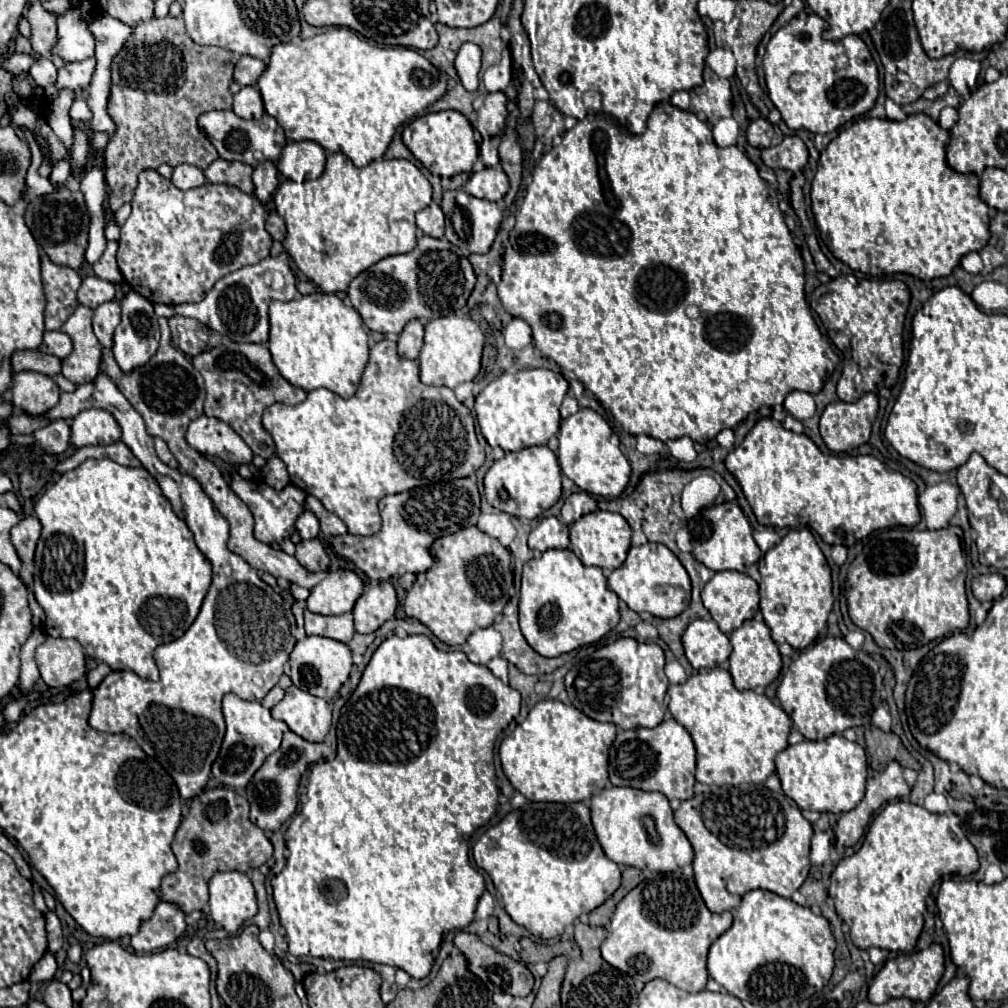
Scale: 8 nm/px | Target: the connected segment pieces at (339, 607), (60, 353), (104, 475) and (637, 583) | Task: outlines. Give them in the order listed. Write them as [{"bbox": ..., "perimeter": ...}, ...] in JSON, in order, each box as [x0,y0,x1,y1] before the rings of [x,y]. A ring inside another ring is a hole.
[{"bbox":[306,571,364,615],"perimeter":[[[330,571],[316,587],[310,589],[306,609],[318,615],[342,615],[352,611],[356,599],[362,595],[364,583],[354,571]]]},{"bbox":[40,331,72,359],"perimeter":[[[46,331],[44,333],[44,343],[40,345],[40,351],[64,359],[72,351],[72,339],[62,331]]]},{"bbox":[32,459,212,679],"perimeter":[[[86,459],[84,463],[80,463],[76,469],[64,473],[60,477],[58,483],[54,483],[38,501],[36,501],[36,517],[42,523],[42,535],[36,547],[36,559],[34,559],[34,581],[32,581],[32,589],[34,589],[34,597],[40,603],[40,607],[46,613],[46,621],[44,621],[44,629],[50,637],[70,637],[76,639],[84,651],[94,657],[100,659],[104,663],[110,665],[110,669],[114,671],[132,671],[142,679],[158,679],[158,669],[154,663],[154,649],[158,645],[170,643],[178,637],[182,637],[190,625],[194,623],[202,599],[210,587],[212,581],[212,567],[210,561],[202,555],[202,551],[196,547],[194,543],[194,535],[188,529],[186,521],[180,519],[170,501],[164,497],[158,481],[144,469],[144,467],[124,467],[112,459]]]},{"bbox":[608,543,690,617],"perimeter":[[[646,543],[630,547],[622,567],[608,575],[608,587],[636,613],[650,613],[654,617],[676,617],[690,603],[690,577],[678,557],[662,543]]]}]

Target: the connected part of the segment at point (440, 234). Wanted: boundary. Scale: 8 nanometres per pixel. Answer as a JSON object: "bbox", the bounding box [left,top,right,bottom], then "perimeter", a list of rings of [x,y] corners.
{"bbox":[416,203,444,239],"perimeter":[[[430,203],[426,209],[416,213],[416,227],[434,239],[444,239],[444,213],[438,203]]]}

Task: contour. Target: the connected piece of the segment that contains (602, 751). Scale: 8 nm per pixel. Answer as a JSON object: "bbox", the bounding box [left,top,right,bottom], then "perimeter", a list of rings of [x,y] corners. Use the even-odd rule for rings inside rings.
{"bbox":[500,701,616,803],"perimeter":[[[540,701],[500,743],[504,775],[528,801],[578,803],[608,783],[608,749],[616,737],[612,723],[600,723],[562,701]]]}

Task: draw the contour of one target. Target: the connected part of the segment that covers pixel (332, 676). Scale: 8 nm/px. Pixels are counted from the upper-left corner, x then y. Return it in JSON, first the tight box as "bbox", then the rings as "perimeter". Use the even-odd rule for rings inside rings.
{"bbox":[288,637,352,699],"perimeter":[[[306,637],[294,645],[288,663],[290,663],[290,679],[298,689],[322,699],[332,699],[340,691],[342,683],[348,681],[352,669],[352,653],[348,645],[340,641],[328,637]]]}

